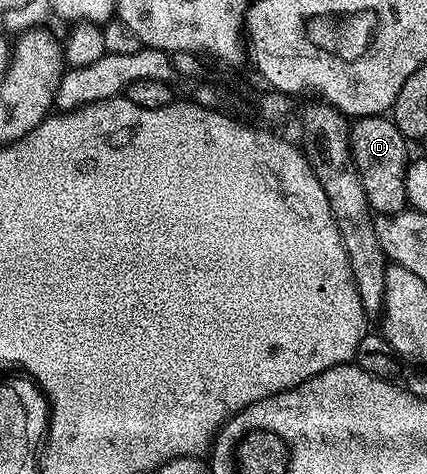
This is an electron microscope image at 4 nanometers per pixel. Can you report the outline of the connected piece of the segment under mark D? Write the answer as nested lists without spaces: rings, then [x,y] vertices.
[[[375,114],[358,118],[351,123],[352,155],[362,176],[362,188],[366,188],[366,200],[377,215],[398,214],[408,206],[406,196],[406,172],[410,161],[409,143],[404,133],[392,122],[391,117]]]

